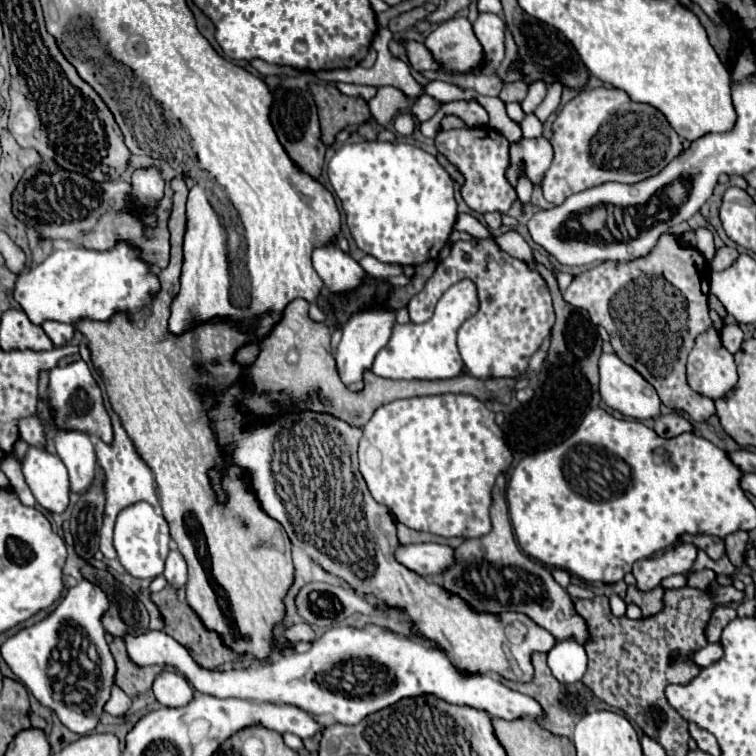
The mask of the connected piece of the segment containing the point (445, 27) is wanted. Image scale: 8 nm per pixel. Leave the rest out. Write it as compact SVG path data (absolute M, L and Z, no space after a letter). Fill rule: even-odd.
M452 17L440 23L424 41L430 53L444 63L446 73L478 73L484 61L482 47L466 17Z

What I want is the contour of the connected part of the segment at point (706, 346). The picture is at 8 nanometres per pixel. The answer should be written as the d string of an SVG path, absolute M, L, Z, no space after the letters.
M714 327L696 337L688 355L688 385L710 399L724 397L738 381L734 355L724 349Z

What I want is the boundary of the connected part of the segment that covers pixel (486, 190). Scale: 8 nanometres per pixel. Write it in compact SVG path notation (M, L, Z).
M474 127L474 129L452 129L452 131L440 131L436 135L436 149L462 173L464 185L460 189L462 199L466 205L478 213L498 211L506 213L516 201L514 187L504 179L504 171L508 167L508 139L502 137L492 127Z

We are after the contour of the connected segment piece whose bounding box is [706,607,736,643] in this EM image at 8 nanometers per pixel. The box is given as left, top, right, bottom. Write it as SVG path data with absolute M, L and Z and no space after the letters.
M718 607L718 611L712 613L710 625L708 625L708 629L706 629L708 643L718 643L722 629L724 629L724 627L728 625L728 621L732 621L734 617L736 617L736 611L722 611L722 609Z

